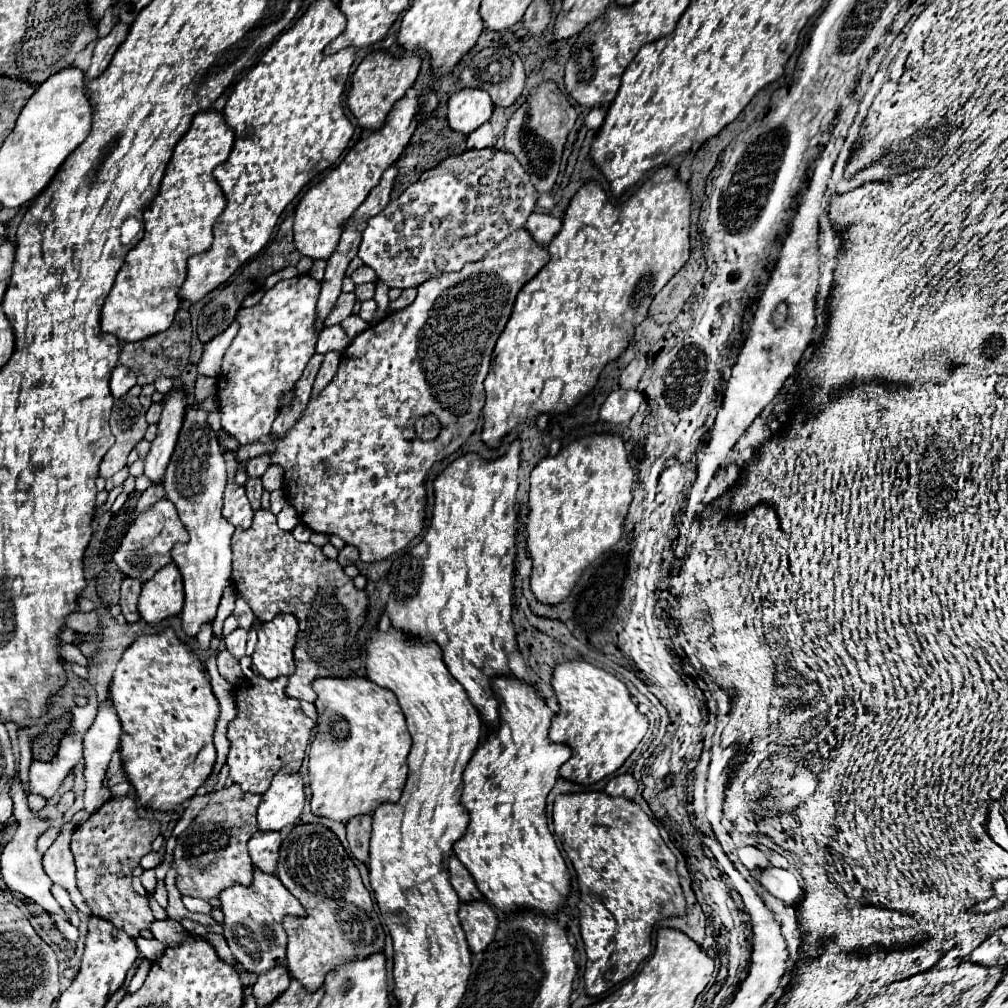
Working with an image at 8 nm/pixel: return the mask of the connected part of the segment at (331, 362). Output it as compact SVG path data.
M327 352L325 354L325 360L323 360L323 364L319 368L319 374L315 378L311 396L319 396L321 394L321 390L333 380L333 376L337 372L337 366L339 366L339 352Z

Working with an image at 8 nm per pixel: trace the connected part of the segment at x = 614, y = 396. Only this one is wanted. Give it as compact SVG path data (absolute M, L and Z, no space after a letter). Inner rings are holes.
M623 388L613 390L603 402L599 418L611 424L629 422L631 416L637 412L639 404L641 404L641 396L637 390L623 390Z

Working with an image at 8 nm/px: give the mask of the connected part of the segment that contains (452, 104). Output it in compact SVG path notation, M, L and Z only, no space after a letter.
M463 88L451 94L447 106L449 106L447 112L449 126L463 134L473 132L483 122L487 122L493 114L493 102L489 94L475 88Z

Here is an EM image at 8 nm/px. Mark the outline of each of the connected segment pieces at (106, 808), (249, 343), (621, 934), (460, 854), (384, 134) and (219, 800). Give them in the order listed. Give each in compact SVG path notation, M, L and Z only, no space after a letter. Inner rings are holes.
M129 795L111 798L95 814L91 814L89 820L83 822L71 838L71 852L75 856L77 866L77 888L83 894L85 904L91 908L93 916L109 920L113 926L127 932L131 938L141 936L141 930L149 930L155 922L153 912L149 908L149 900L145 896L139 896L131 886L131 872L139 864L139 860L151 852L151 842L155 840L155 836L159 836L159 822L141 818L137 814L137 807L135 799Z
M291 278L291 280L281 280L281 282L277 282L271 290L265 292L265 296L261 298L261 302L257 302L257 304L251 306L251 308L241 308L241 310L239 310L237 320L239 320L241 328L239 328L239 334L233 338L231 346L227 348L227 352L225 352L225 356L223 356L221 374L219 374L219 378L217 378L219 410L221 410L221 414L223 414L223 416L221 416L221 426L223 426L223 430L225 430L227 434L231 434L233 438L237 438L239 444L255 442L255 440L259 440L261 436L267 436L267 434L271 432L271 424L273 424L273 420L275 420L277 414L279 414L279 410L277 410L277 406L279 406L279 394L283 394L283 392L287 392L287 390L291 390L291 388L295 386L295 382L301 378L301 374L303 374L303 370L305 370L309 358L315 354L315 342L317 342L317 336L315 336L315 334L317 334L317 332L315 332L313 324L315 324L315 304L317 304L317 298L319 298L319 290L321 290L321 284L319 284L315 278Z
M605 792L559 794L553 804L553 826L577 872L581 892L577 908L581 914L581 936L587 952L585 992L589 996L599 996L627 980L649 956L651 930L657 920L685 912L685 896L675 870L677 858L663 842L659 828L639 804L627 798L609 796Z
M497 676L493 678L493 694L499 702L499 726L489 730L485 740L479 742L463 772L461 804L467 808L471 820L467 832L453 844L453 852L475 878L481 894L499 912L535 908L539 912L555 914L569 894L571 878L553 834L547 828L545 800L559 776L561 764L571 758L571 750L569 746L555 744L547 738L553 712L531 684L517 676Z
M411 88L403 100L397 100L391 112L385 118L385 124L371 132L367 140L359 140L345 158L331 168L331 172L315 186L311 186L301 202L295 208L295 248L313 260L327 260L333 250L337 248L339 236L343 232L343 224L349 220L349 216L361 206L361 202L367 198L373 186L379 184L381 174L403 154L405 146L409 144L415 128L417 128L417 112L419 112L419 100L415 90Z
M231 784L215 792L209 804L187 826L187 830L181 836L177 836L171 866L177 870L175 884L183 896L211 900L235 882L243 886L251 884L253 866L247 854L247 838L257 830L255 812L259 802L259 794L247 794L239 790L239 786Z

